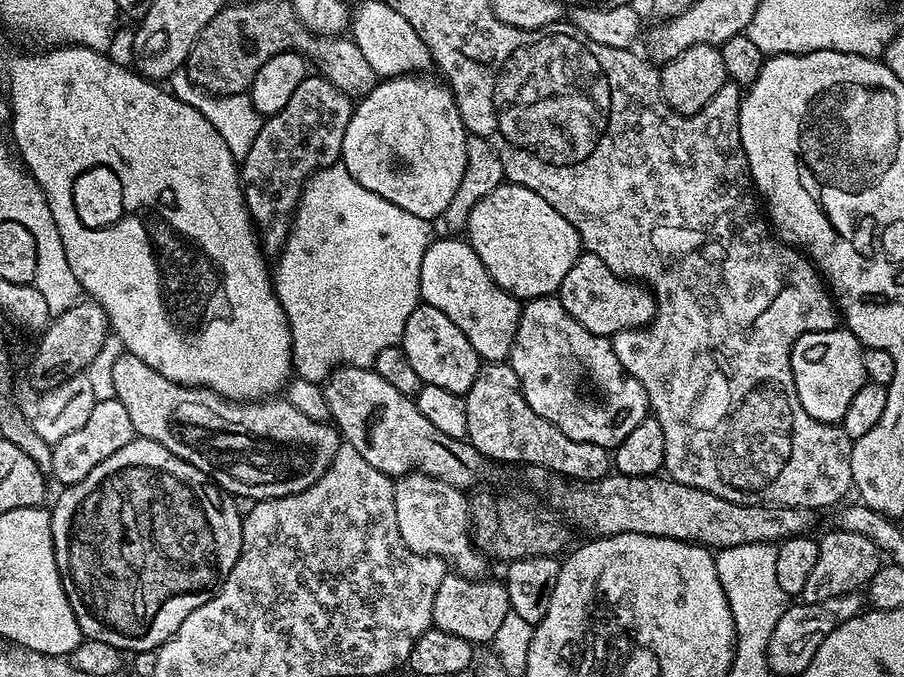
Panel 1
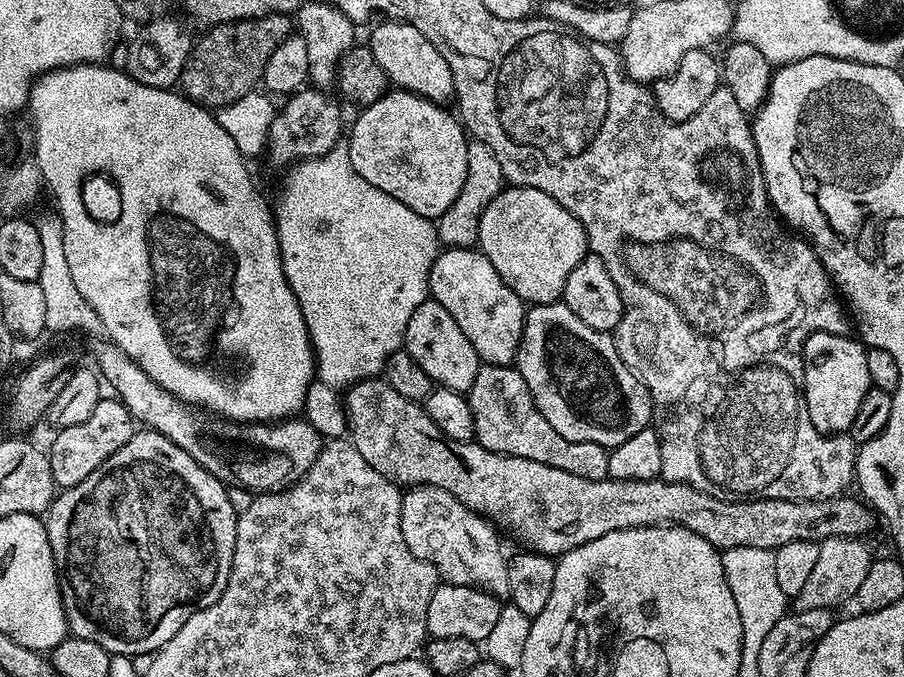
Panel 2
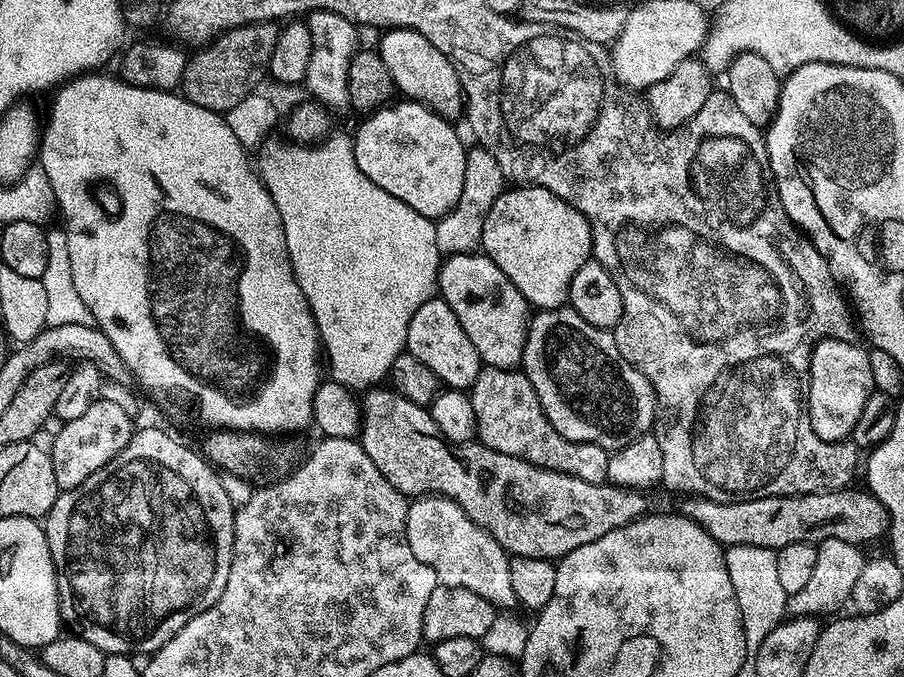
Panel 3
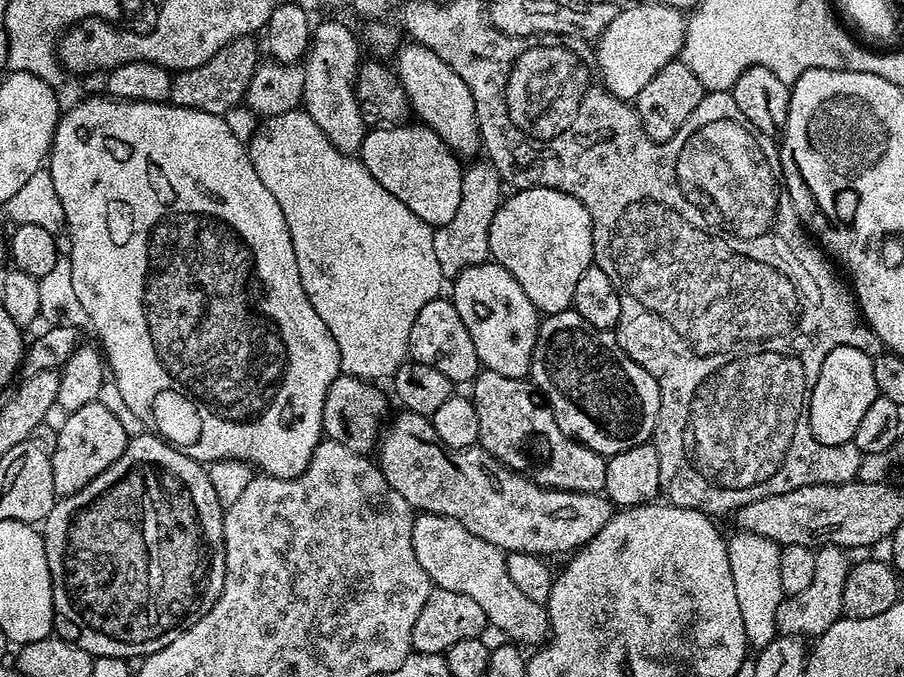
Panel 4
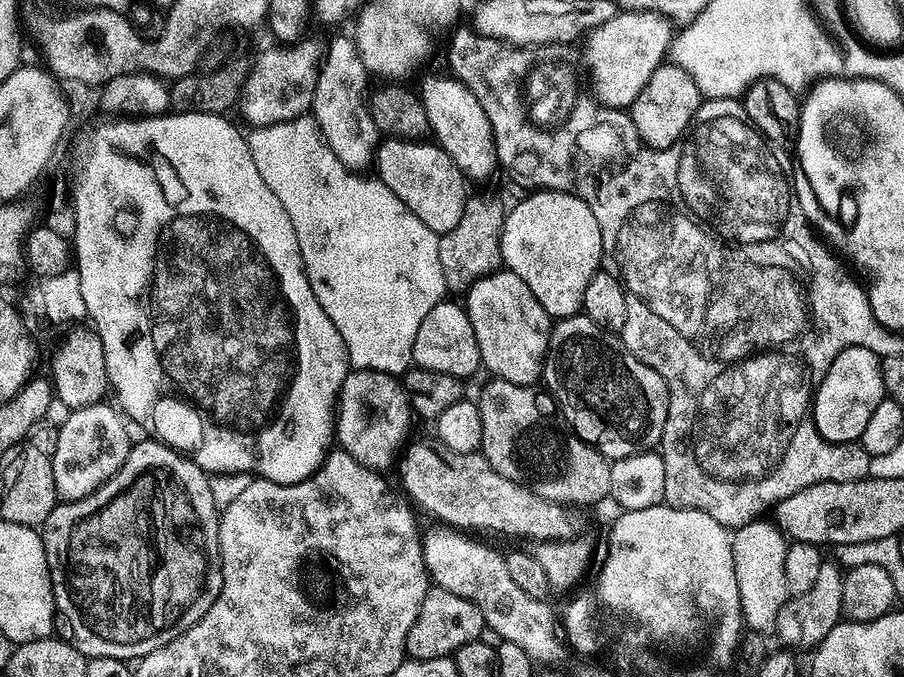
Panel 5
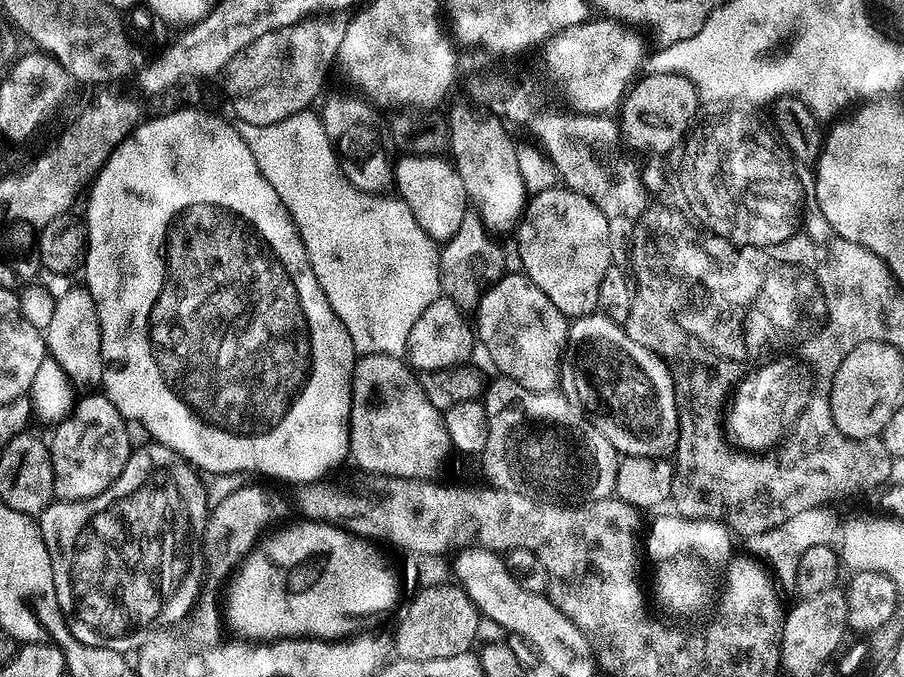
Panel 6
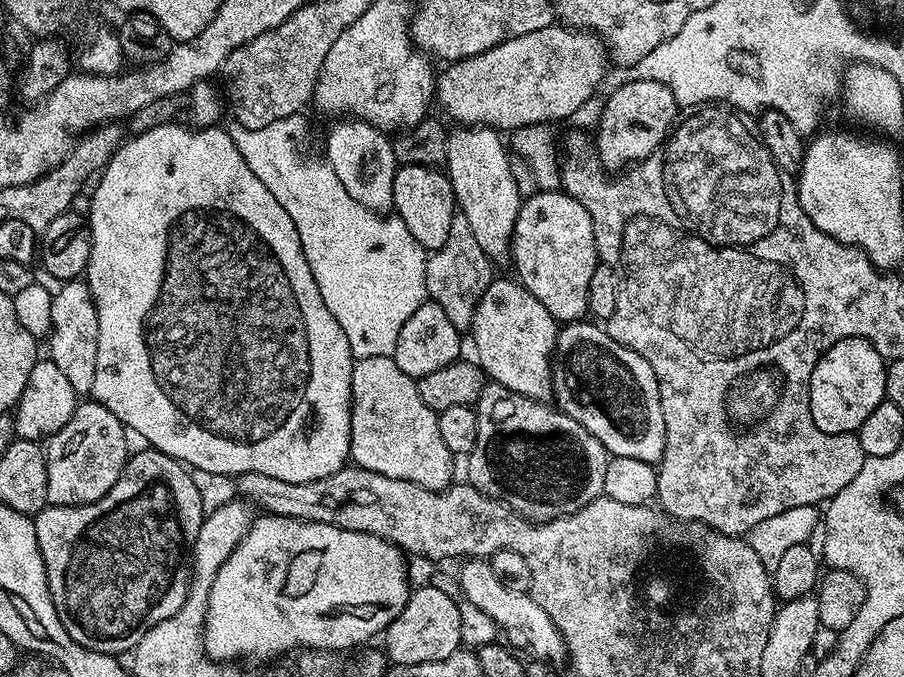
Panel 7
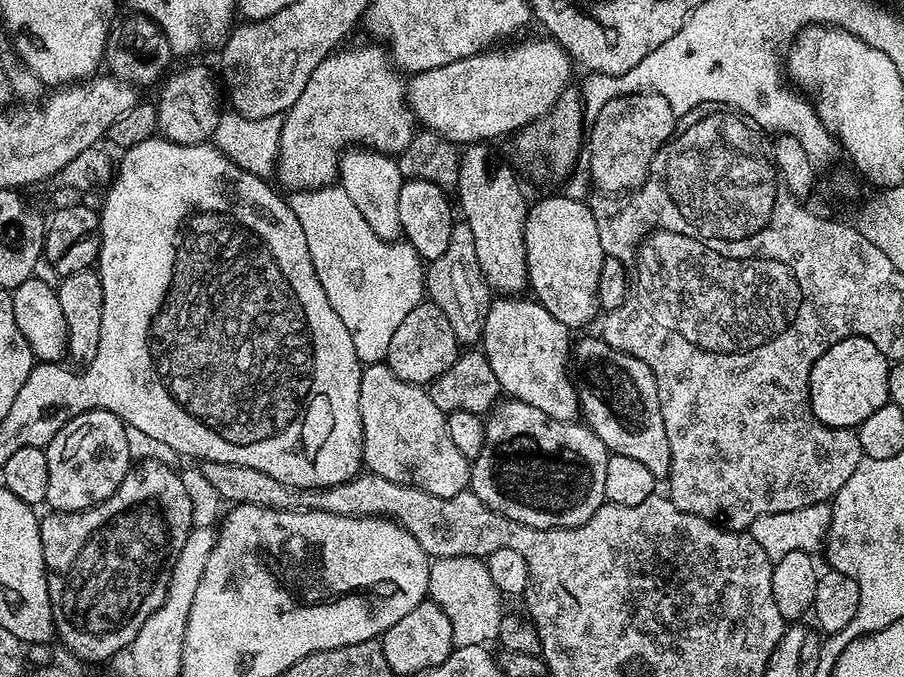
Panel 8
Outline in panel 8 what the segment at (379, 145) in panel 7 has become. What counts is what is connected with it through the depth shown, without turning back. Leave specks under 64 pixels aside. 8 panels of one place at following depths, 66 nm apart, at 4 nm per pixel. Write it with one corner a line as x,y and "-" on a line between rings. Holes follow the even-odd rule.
353,146
341,155
338,173
339,187
350,194
350,202
358,206
362,218
370,225
370,230
378,234
378,238
393,242
401,239
398,222
398,194
402,194
405,178
399,172
397,161
393,157
376,152
373,148

